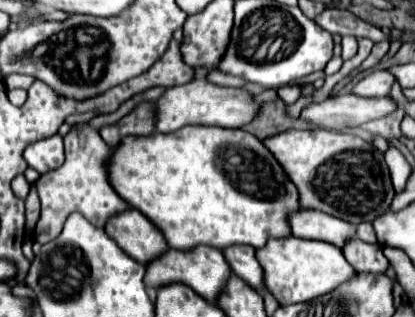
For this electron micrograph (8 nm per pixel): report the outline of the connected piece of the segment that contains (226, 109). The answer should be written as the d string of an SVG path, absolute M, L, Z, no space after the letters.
M195 68L192 83L168 87L164 95L154 101L156 111L156 133L174 133L186 125L216 125L216 127L242 127L254 119L258 113L258 105L252 101L252 95L244 89L218 87L206 81L208 70Z

